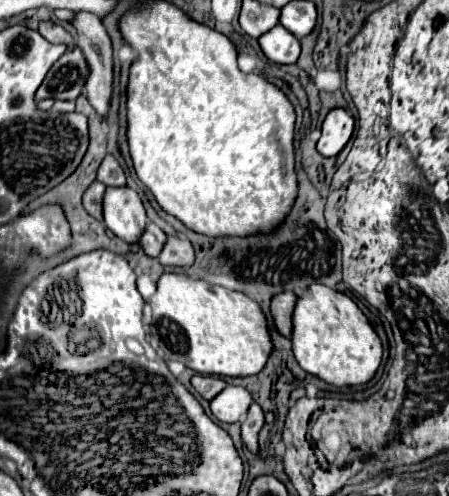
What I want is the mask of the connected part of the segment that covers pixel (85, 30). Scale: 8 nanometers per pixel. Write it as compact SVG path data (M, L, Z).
M74 12L70 20L78 32L78 48L82 50L90 74L86 80L88 100L92 108L104 118L108 112L112 92L112 44L100 22L92 12Z

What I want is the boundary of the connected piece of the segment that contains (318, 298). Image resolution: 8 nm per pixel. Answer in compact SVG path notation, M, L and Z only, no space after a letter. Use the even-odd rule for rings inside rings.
M310 284L296 296L292 312L292 352L298 364L334 386L368 382L382 360L382 342L364 312L342 292Z

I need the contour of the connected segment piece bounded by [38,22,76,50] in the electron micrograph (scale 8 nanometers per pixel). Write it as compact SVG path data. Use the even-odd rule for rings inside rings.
M42 22L38 32L52 44L64 44L68 50L74 50L74 38L56 22Z

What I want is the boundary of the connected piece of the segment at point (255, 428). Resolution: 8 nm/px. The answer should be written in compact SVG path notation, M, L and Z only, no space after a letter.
M252 404L244 422L242 422L242 440L246 444L248 450L252 452L258 452L260 446L258 446L258 432L260 428L264 426L264 412L258 404Z

